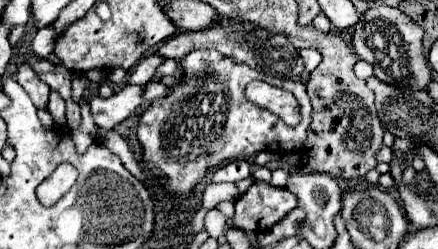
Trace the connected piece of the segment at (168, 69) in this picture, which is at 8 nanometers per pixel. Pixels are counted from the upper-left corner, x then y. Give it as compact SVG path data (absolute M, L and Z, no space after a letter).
M164 60L164 64L160 64L160 68L156 70L152 82L158 82L162 76L174 76L178 72L178 62L176 60Z

